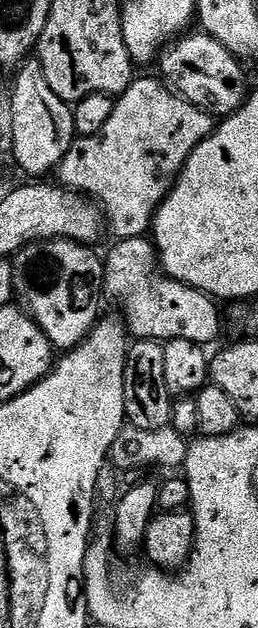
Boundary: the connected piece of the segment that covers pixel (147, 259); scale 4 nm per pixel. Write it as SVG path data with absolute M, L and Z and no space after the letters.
M147 237L143 238L125 238L123 239L122 246L124 246L124 258L112 258L107 259L104 262L104 280L102 283L102 294L105 299L108 298L113 302L114 305L117 306L120 311L118 311L119 317L122 319L127 333L131 335L133 339L139 340L142 338L152 338L156 342L169 342L170 340L174 340L177 338L178 340L194 340L194 344L198 344L199 346L207 347L209 345L208 342L212 342L216 337L220 334L220 310L217 303L214 301L211 294L203 294L200 290L195 290L194 288L190 288L186 284L182 284L181 282L175 282L173 278L168 277L167 274L164 273L160 259L156 252L156 247L153 245L151 241Z

